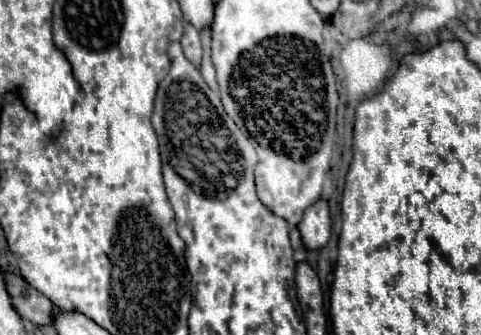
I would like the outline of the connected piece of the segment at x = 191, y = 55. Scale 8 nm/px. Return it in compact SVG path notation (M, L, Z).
M185 26L183 38L181 38L181 46L185 56L189 58L189 62L193 62L193 66L201 66L201 58L203 58L203 46L201 46L201 38L199 38L199 30L195 26Z

